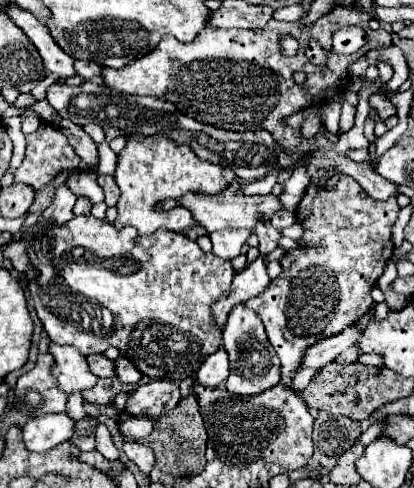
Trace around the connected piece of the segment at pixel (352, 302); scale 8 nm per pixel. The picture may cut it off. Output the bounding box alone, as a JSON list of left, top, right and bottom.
[244,178,398,386]

